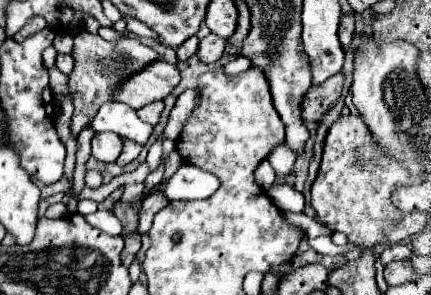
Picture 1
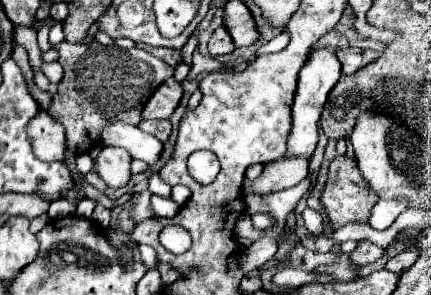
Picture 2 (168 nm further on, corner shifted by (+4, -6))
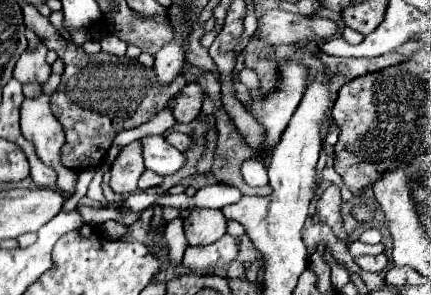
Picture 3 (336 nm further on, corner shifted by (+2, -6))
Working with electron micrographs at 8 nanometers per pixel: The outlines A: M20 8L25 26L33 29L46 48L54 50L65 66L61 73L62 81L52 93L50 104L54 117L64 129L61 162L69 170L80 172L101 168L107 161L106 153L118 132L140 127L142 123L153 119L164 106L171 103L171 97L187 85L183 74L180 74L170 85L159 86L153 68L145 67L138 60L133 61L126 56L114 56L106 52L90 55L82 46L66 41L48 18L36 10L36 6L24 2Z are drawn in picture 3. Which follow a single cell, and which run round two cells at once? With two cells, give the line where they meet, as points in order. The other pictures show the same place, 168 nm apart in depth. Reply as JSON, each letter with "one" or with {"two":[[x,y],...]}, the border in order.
{"A":"one"}

